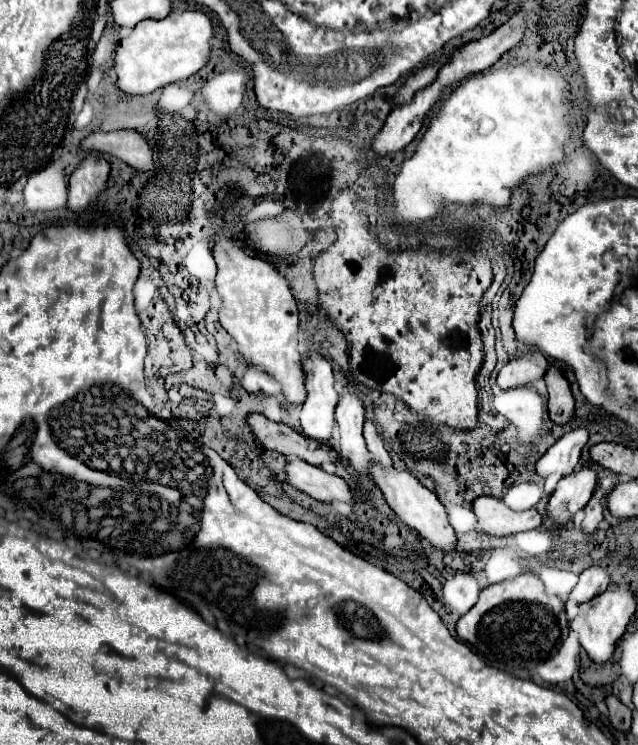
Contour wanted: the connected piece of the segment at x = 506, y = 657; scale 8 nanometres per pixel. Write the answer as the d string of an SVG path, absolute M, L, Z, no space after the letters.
M526 571L514 579L506 579L486 587L480 593L478 603L460 617L456 625L458 637L468 641L488 663L494 665L494 655L500 661L524 663L526 669L550 659L558 653L558 647L568 637L568 621L564 613L564 601L546 593L538 575Z

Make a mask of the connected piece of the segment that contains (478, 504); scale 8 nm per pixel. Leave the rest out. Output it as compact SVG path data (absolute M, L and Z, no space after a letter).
M486 495L474 501L474 513L478 515L478 523L482 531L498 537L536 529L544 521L544 517L536 509L512 511L502 499L486 497Z

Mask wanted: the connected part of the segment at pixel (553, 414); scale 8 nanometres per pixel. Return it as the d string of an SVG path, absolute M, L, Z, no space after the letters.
M554 365L548 367L544 375L546 387L548 387L548 413L550 419L558 425L568 423L574 415L574 397L570 393L570 385L564 379L562 371Z

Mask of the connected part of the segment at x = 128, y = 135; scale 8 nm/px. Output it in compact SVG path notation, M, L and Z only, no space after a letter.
M96 131L82 141L82 149L110 153L140 171L146 171L154 165L152 149L136 131Z

